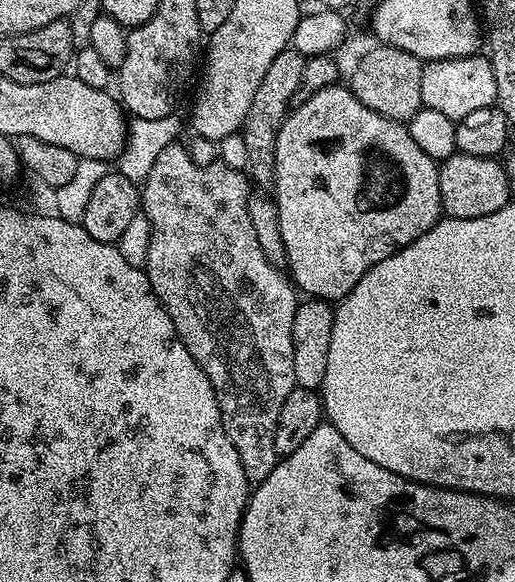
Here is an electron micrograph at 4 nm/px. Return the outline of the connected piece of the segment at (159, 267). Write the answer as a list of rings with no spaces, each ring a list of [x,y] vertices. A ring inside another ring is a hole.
[[[175,143],[164,147],[164,151],[160,151],[156,163],[152,163],[152,171],[148,171],[146,180],[141,182],[140,209],[145,213],[150,224],[150,242],[144,268],[147,279],[152,283],[152,291],[160,299],[164,311],[168,311],[184,347],[188,347],[192,359],[196,359],[196,363],[202,368],[204,375],[208,375],[208,383],[212,383],[212,391],[216,395],[216,403],[220,407],[224,431],[228,435],[228,439],[232,439],[232,447],[236,447],[236,455],[240,455],[240,467],[244,467],[247,482],[261,483],[264,479],[268,479],[268,475],[272,475],[272,471],[279,463],[280,458],[276,451],[276,439],[274,438],[276,415],[280,415],[280,407],[284,407],[284,399],[288,399],[288,395],[296,387],[293,375],[292,323],[300,297],[291,278],[283,270],[268,263],[264,250],[260,248],[260,242],[256,239],[256,231],[252,228],[252,219],[248,219],[248,199],[251,192],[251,182],[242,169],[233,169],[230,165],[197,165],[190,158],[189,151],[182,146],[182,143]]]

